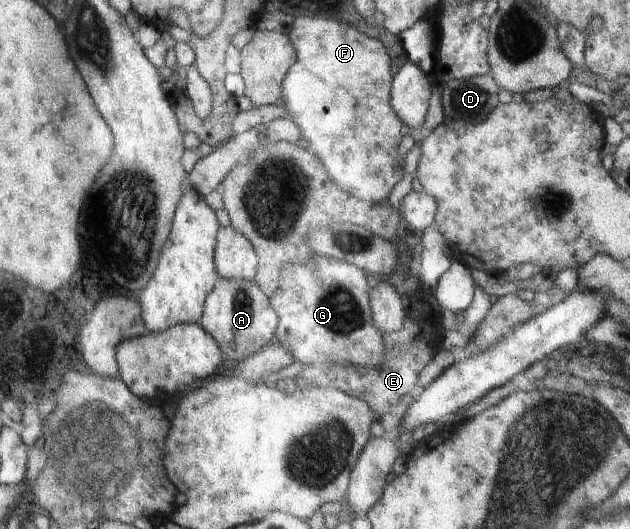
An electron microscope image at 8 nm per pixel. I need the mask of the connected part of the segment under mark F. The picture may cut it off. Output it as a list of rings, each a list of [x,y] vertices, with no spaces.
[[[299,16],[287,28],[288,36],[298,54],[296,64],[284,78],[284,104],[290,120],[300,128],[302,138],[308,142],[308,152],[320,158],[328,168],[332,182],[354,198],[366,202],[384,202],[404,175],[404,160],[400,158],[402,120],[390,106],[390,82],[393,82],[392,64],[380,40],[364,36],[340,20],[326,20]]]

